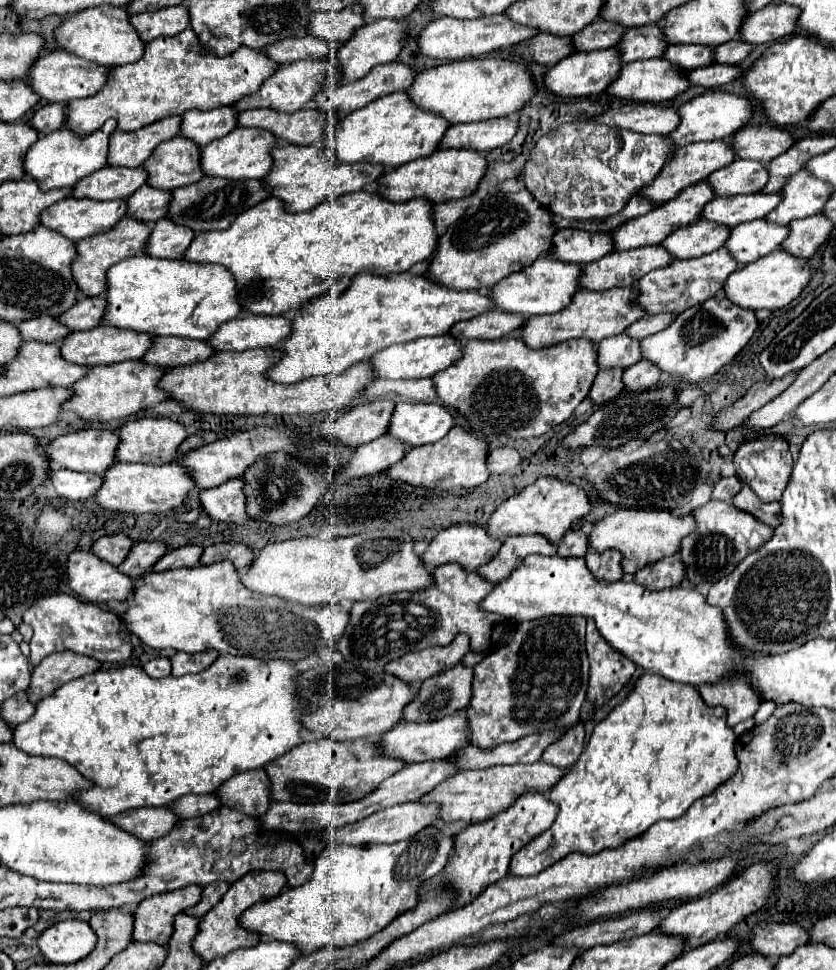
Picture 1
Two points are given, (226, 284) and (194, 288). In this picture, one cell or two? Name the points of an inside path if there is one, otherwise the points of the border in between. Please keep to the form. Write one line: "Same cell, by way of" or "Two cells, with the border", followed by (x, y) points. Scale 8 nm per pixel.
Same cell, by way of (209, 288)

